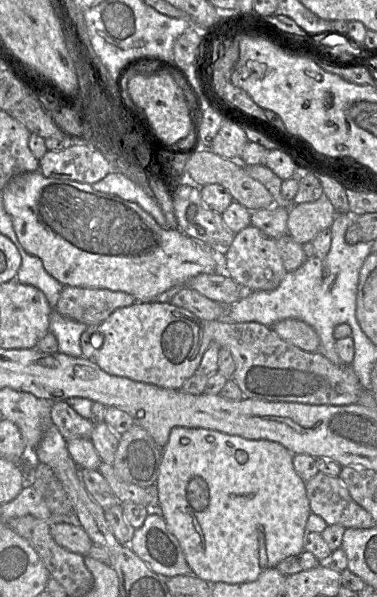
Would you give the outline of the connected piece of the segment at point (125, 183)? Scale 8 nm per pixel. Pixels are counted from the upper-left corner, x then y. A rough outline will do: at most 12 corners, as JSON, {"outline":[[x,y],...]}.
{"outline":[[109,173],[94,190],[133,202],[162,228],[166,220],[156,202],[123,173]]}

